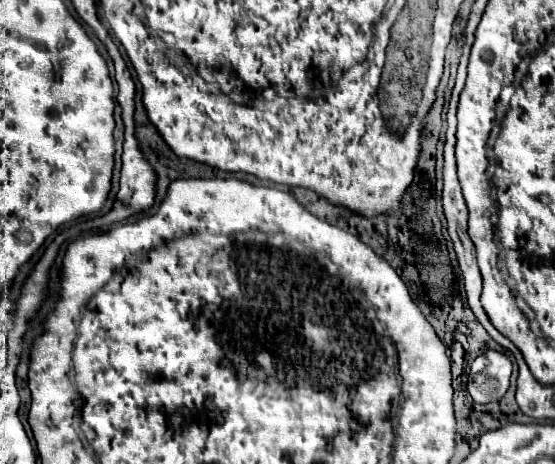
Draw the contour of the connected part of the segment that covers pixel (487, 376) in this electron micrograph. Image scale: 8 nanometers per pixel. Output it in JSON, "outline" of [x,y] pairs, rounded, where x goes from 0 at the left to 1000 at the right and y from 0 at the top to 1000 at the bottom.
{"outline":[[[876,756],[850,782],[843,843],[858,869],[897,864],[915,843],[919,808],[923,778],[901,756]]]}

